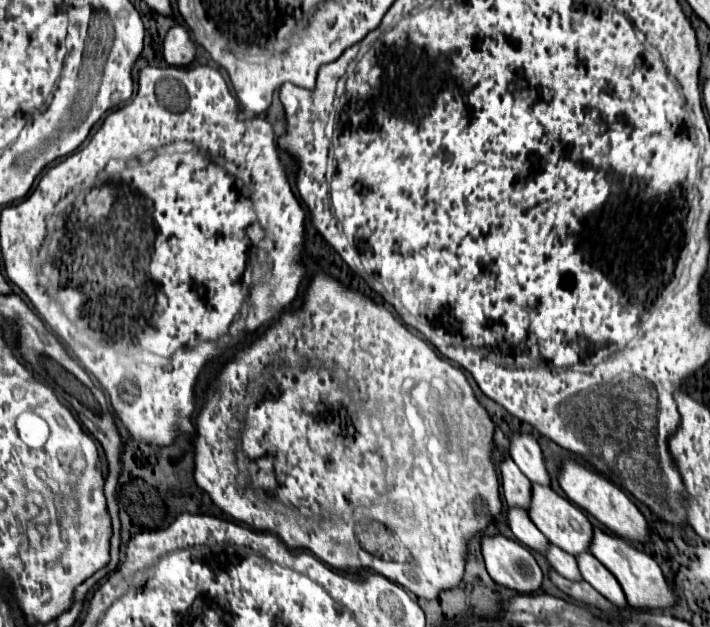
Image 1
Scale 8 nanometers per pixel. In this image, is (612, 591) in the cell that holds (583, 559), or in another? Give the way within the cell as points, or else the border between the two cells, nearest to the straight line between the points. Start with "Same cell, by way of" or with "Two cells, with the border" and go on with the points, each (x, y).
Same cell, by way of (602, 584)

